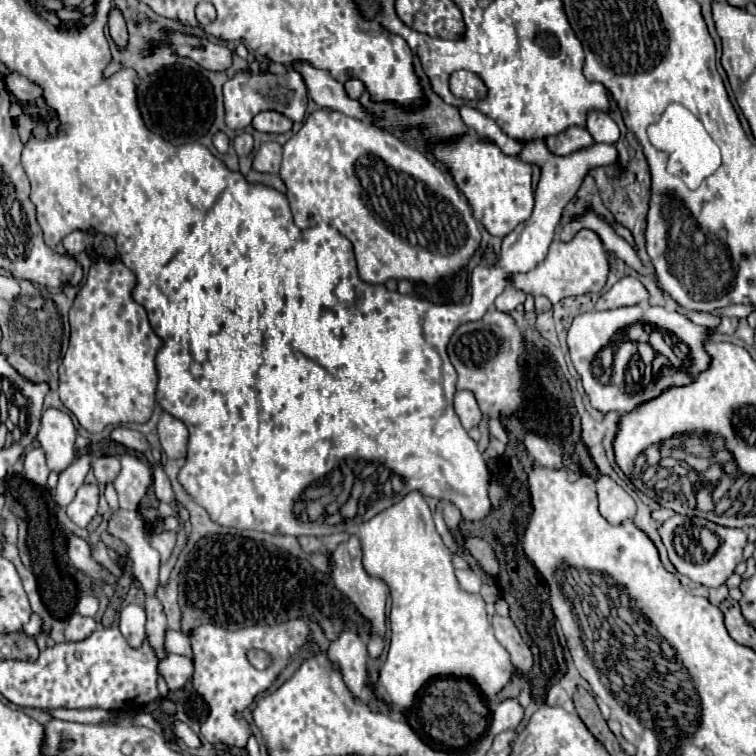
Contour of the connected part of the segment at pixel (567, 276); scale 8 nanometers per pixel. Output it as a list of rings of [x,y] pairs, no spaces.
[[[580,230],[570,242],[558,242],[558,236],[556,236],[556,240],[550,244],[546,258],[534,270],[524,274],[512,274],[508,282],[512,288],[524,290],[526,294],[532,294],[532,296],[542,294],[550,298],[552,304],[556,304],[566,296],[600,292],[606,284],[608,270],[610,270],[610,260],[604,260],[604,246],[600,238],[592,230]]]

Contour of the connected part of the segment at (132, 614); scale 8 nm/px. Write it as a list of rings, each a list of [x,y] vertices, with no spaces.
[[[130,604],[120,612],[120,632],[126,636],[132,648],[140,648],[140,644],[144,644],[144,638],[146,638],[144,626],[146,626],[144,608]]]

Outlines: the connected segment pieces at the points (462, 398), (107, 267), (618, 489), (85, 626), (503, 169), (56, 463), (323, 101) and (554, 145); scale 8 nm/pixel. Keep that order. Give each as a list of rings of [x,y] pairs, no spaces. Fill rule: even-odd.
[[[460,390],[454,394],[454,412],[458,414],[458,418],[466,430],[478,426],[478,422],[482,420],[482,412],[476,404],[476,398],[468,390]]]
[[[116,258],[112,262],[106,262],[106,260],[98,260],[90,266],[90,272],[86,276],[86,282],[80,286],[76,298],[74,298],[74,304],[70,308],[70,326],[72,326],[72,332],[70,332],[70,346],[64,354],[64,360],[60,364],[60,370],[58,370],[58,376],[60,376],[60,400],[62,404],[76,416],[76,420],[80,422],[80,426],[86,430],[86,432],[102,432],[106,426],[118,426],[118,424],[132,424],[132,422],[148,422],[150,416],[152,416],[152,410],[154,410],[154,404],[156,404],[156,398],[154,398],[154,392],[156,392],[156,380],[158,380],[158,374],[156,374],[156,364],[154,364],[154,358],[158,354],[158,350],[162,348],[162,340],[156,336],[156,332],[150,328],[150,322],[148,322],[148,316],[146,316],[146,310],[136,304],[132,300],[132,288],[136,284],[136,276]]]
[[[600,476],[596,488],[598,488],[600,514],[610,524],[620,524],[622,520],[634,518],[636,514],[634,498],[622,486],[618,486],[610,476]]]
[[[74,614],[74,616],[70,616],[68,622],[66,622],[64,636],[66,636],[68,642],[76,642],[76,640],[84,640],[84,638],[88,638],[94,630],[96,630],[96,622],[94,622],[94,618],[86,618],[86,616]]]
[[[474,132],[458,138],[454,144],[436,144],[432,146],[432,152],[448,166],[456,186],[468,198],[474,210],[474,218],[480,220],[492,236],[502,238],[512,232],[516,224],[522,224],[530,218],[534,208],[534,192],[530,178],[532,168],[528,164],[516,156],[504,156],[496,144],[480,140]]]
[[[46,410],[40,420],[40,430],[36,436],[40,448],[44,448],[46,464],[52,472],[60,474],[76,458],[76,430],[72,418],[60,410]]]
[[[296,60],[292,64],[292,68],[296,72],[300,72],[306,88],[308,88],[308,94],[310,98],[322,106],[322,108],[330,108],[330,110],[338,110],[346,116],[352,116],[352,118],[364,118],[364,110],[360,106],[358,100],[350,100],[344,86],[340,82],[336,82],[326,70],[320,70],[320,68],[314,68],[312,64],[308,62],[302,62],[302,60]]]
[[[570,126],[568,130],[556,134],[556,136],[550,136],[546,138],[546,144],[548,148],[554,152],[554,154],[560,154],[560,156],[568,156],[576,150],[582,150],[582,148],[588,148],[594,144],[590,132],[586,128],[580,128],[580,126]]]

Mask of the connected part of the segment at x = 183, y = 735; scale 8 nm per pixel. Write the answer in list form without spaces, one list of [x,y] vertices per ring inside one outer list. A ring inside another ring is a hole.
[[[176,720],[176,736],[186,744],[186,746],[202,746],[200,738],[192,732],[192,728],[186,722]]]

